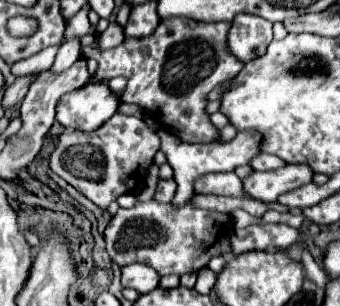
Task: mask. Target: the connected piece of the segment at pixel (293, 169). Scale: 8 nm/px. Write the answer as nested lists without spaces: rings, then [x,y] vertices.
[[[285,164],[283,168],[273,172],[253,172],[243,180],[243,190],[255,200],[275,202],[279,194],[309,184],[311,174],[313,172],[307,164]]]

